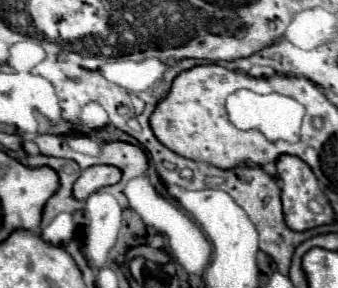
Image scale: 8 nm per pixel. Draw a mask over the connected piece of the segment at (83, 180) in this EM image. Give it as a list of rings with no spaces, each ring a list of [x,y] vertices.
[[[94,166],[94,168],[86,168],[82,170],[80,178],[74,182],[72,186],[72,196],[76,200],[86,200],[90,194],[94,194],[96,190],[104,188],[104,186],[112,186],[120,180],[120,172],[118,168],[110,168],[110,166]]]

